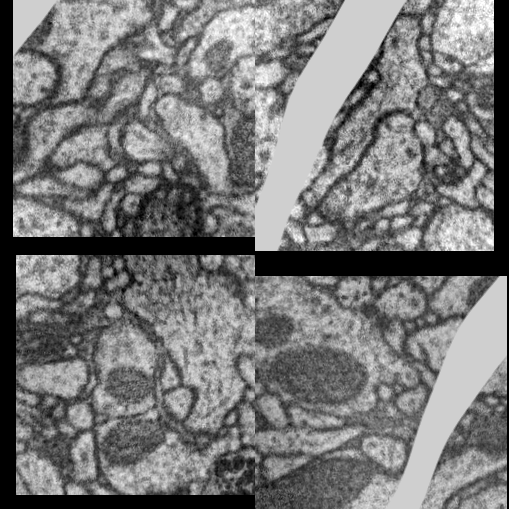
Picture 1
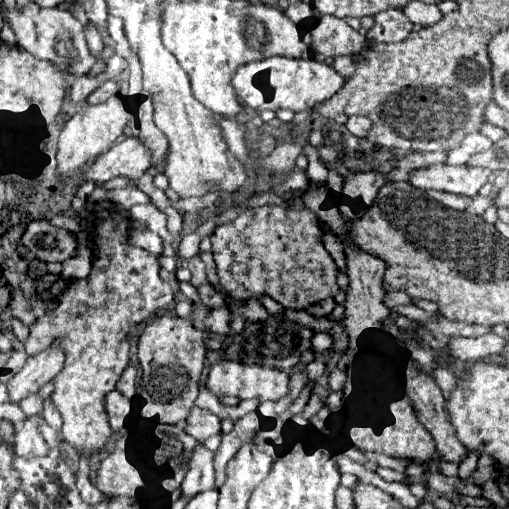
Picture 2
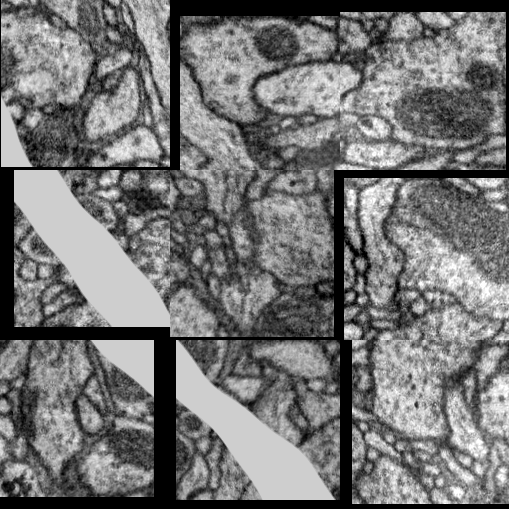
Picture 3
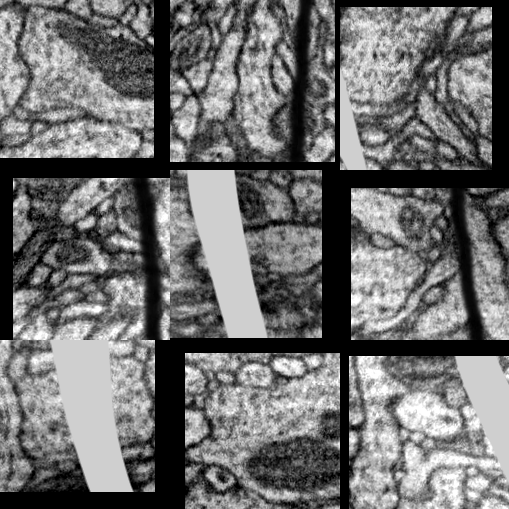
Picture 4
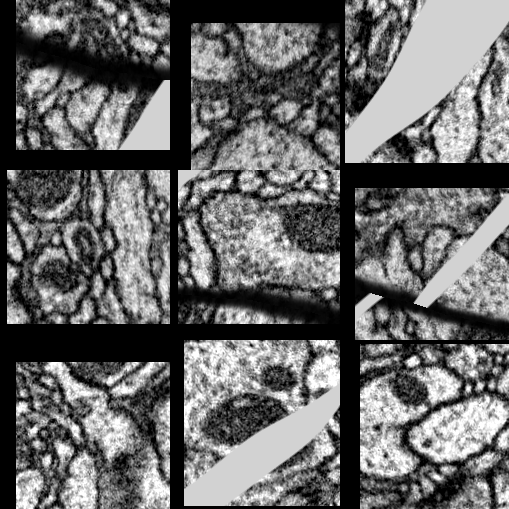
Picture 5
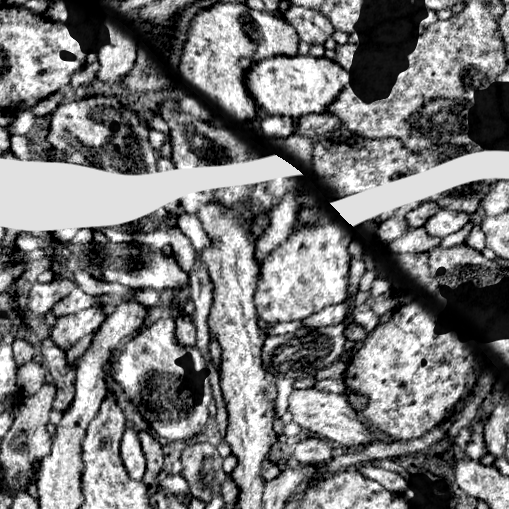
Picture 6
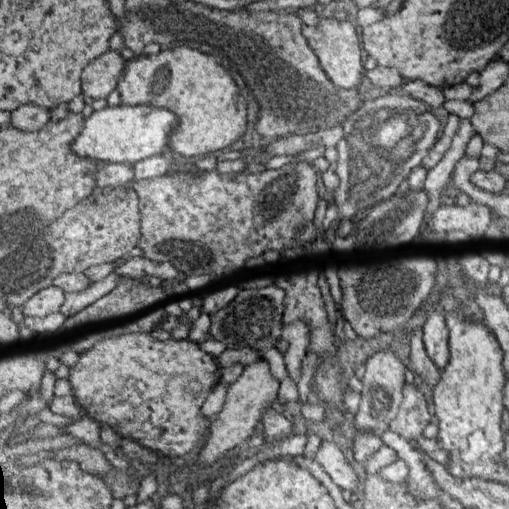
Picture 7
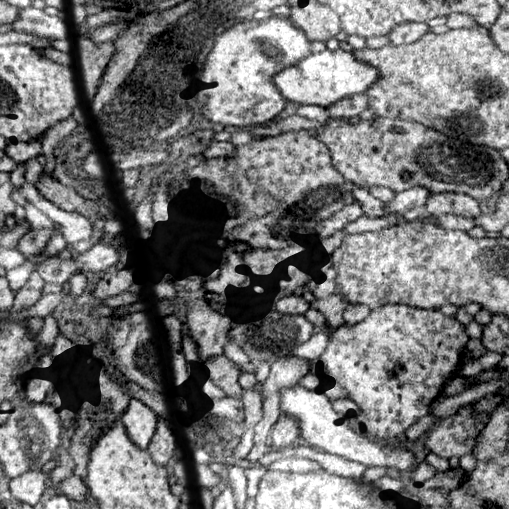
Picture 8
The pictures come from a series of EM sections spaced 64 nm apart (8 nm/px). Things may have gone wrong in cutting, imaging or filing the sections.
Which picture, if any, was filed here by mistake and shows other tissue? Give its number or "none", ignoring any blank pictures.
none

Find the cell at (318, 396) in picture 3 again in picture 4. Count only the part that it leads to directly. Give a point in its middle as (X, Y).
(419, 464)

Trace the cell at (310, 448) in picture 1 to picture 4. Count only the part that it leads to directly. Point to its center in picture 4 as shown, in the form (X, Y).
(115, 7)

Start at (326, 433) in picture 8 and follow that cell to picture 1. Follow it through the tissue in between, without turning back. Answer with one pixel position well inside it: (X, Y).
(66, 379)

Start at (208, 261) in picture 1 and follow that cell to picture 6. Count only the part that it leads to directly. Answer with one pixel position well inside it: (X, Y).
(61, 491)

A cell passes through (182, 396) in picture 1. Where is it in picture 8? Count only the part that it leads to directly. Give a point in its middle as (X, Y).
(141, 422)

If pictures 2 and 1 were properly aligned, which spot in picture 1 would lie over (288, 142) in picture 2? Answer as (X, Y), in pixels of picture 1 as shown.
(485, 425)

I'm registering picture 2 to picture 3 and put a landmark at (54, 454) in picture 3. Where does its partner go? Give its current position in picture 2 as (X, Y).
(87, 453)

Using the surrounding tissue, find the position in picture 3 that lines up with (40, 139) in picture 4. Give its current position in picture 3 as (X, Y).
(414, 320)

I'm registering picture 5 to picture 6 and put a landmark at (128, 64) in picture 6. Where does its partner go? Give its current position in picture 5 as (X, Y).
(87, 505)

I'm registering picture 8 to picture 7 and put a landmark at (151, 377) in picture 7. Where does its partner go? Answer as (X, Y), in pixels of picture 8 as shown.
(385, 353)

